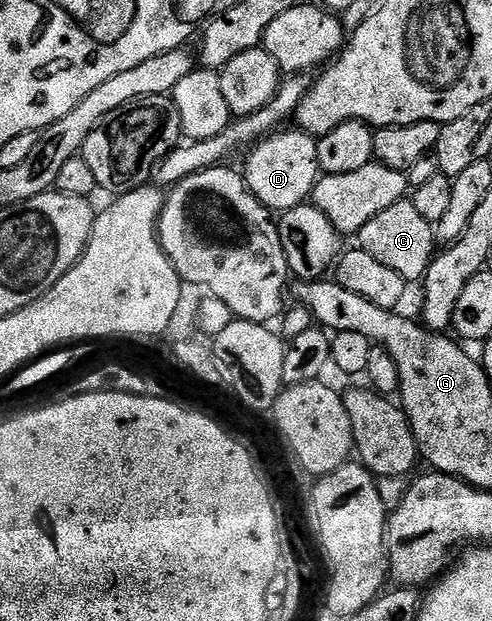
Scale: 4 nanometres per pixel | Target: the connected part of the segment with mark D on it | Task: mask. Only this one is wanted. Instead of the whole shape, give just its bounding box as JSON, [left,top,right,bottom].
[244,131,320,214]

